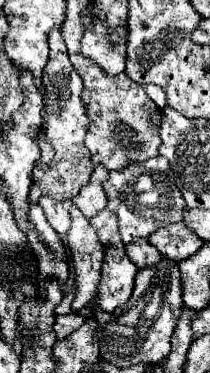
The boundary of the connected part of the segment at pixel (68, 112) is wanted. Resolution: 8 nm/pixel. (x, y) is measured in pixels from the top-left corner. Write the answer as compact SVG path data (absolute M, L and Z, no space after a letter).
M53 27L49 31L49 63L45 65L43 85L47 89L49 107L47 111L47 141L55 147L55 157L47 167L37 167L33 171L33 187L29 193L29 199L35 201L37 195L49 195L59 201L69 201L75 195L79 195L81 187L89 183L89 177L93 173L93 161L89 155L89 149L85 147L85 133L89 127L89 115L85 111L85 103L81 101L83 93L83 79L73 69L73 65L67 59L67 47L61 39L59 27Z

